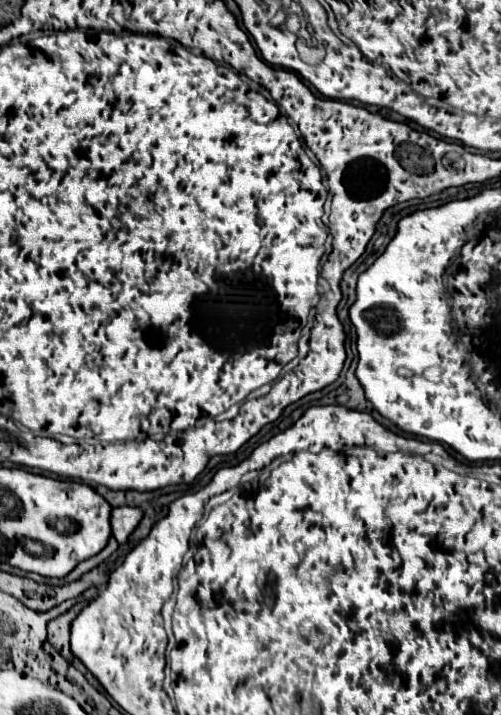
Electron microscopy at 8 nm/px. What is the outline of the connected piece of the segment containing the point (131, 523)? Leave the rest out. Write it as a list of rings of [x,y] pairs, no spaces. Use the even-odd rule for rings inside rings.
[[[116,507],[112,511],[112,533],[118,539],[118,543],[126,543],[128,535],[140,523],[142,515],[144,511],[140,507]]]

